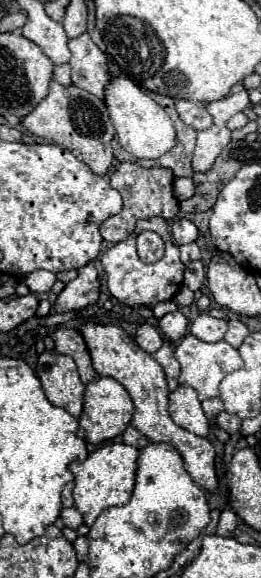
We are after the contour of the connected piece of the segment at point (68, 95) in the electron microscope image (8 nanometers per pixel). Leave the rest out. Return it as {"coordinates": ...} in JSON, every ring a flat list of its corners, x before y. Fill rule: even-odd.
{"coordinates":[[56,79,50,81,50,93,38,103,38,107,22,119,22,125,48,141,54,141,58,145,64,145,68,151,72,151,78,159,82,159,96,175,106,175,108,167,114,161,112,155,112,137,114,137,114,125,108,117,108,109,102,99,96,95,76,87,76,85,60,85]]}

